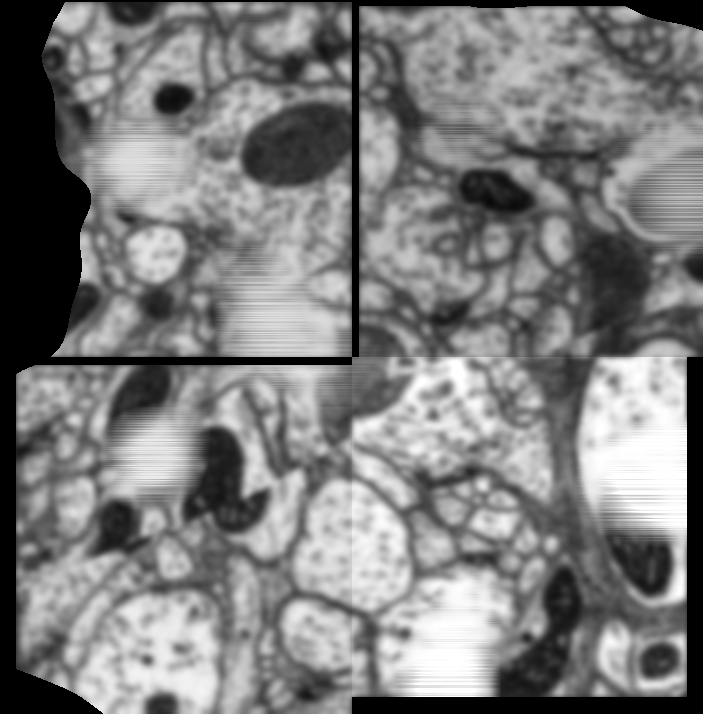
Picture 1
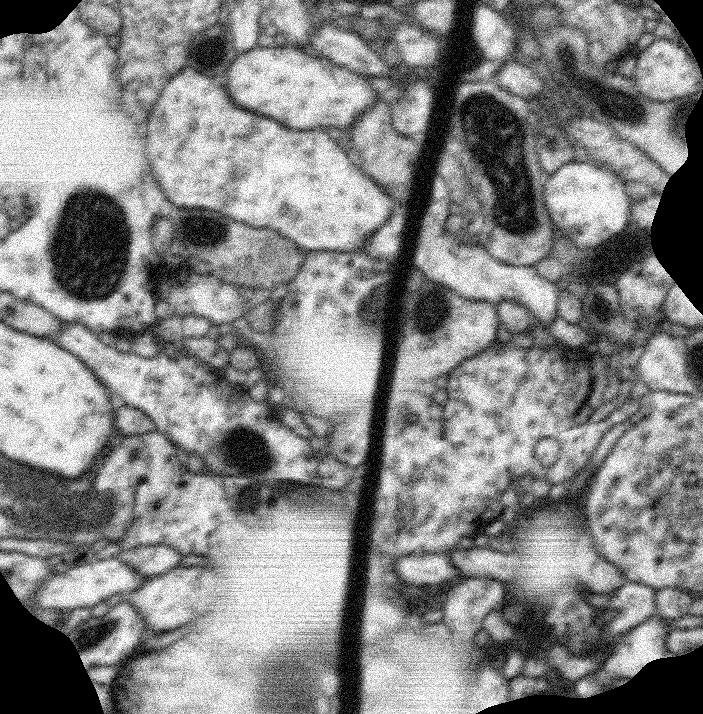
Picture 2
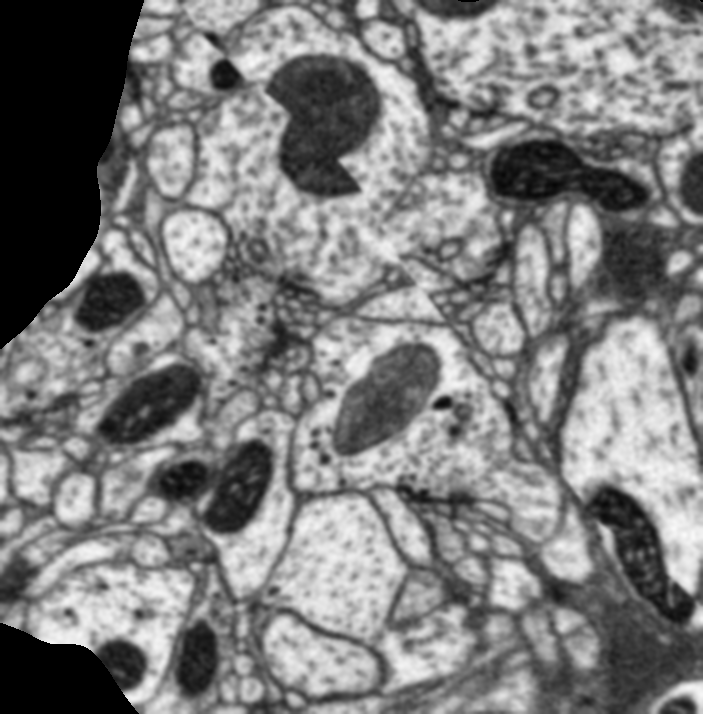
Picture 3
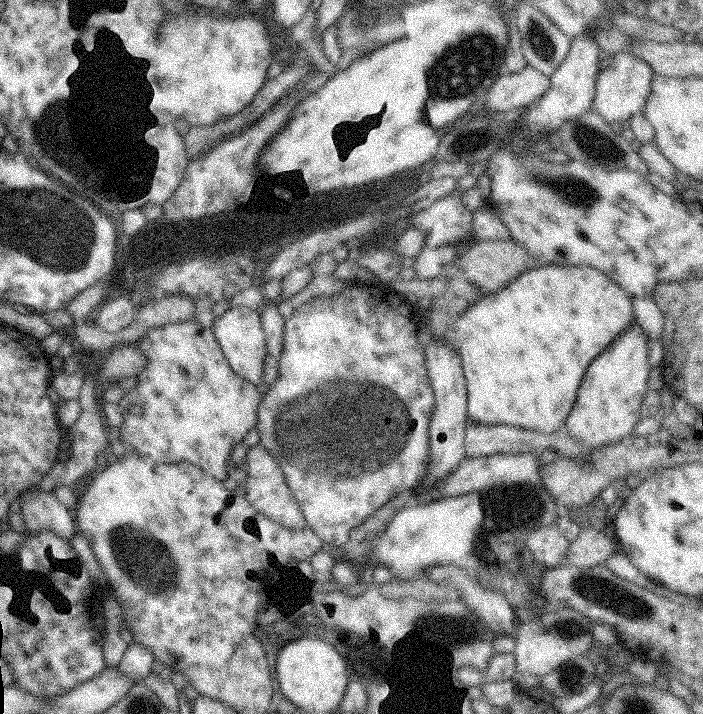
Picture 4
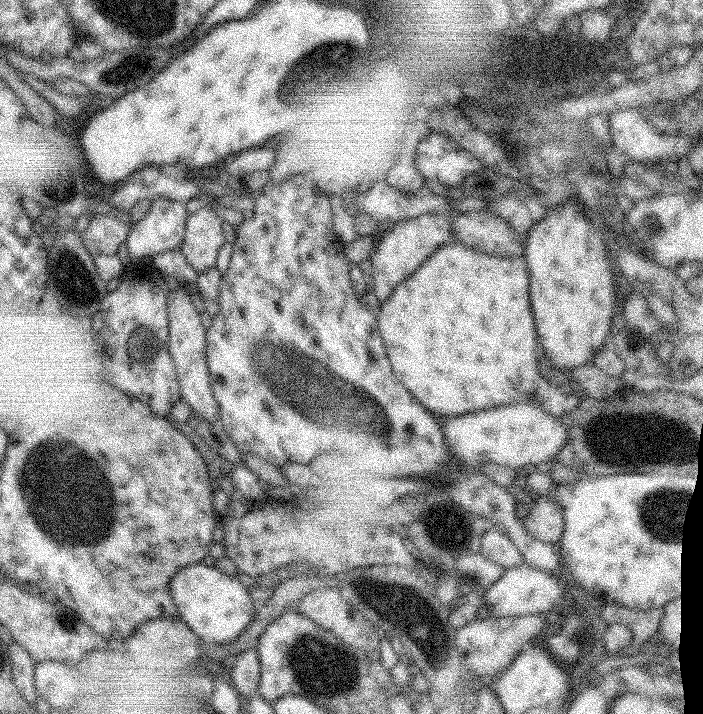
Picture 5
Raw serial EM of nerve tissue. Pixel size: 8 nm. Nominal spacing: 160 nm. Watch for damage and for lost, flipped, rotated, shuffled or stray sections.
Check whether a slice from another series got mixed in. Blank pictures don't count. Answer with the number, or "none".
none

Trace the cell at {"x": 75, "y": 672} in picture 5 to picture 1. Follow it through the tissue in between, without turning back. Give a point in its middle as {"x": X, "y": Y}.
{"x": 90, "y": 88}

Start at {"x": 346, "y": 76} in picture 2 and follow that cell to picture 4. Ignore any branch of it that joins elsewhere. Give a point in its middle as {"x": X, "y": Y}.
{"x": 609, "y": 404}

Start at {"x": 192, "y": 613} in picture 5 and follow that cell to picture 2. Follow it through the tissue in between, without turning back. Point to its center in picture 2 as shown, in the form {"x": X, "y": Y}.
{"x": 587, "y": 201}

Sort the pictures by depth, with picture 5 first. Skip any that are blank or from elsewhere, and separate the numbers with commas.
5, 3, 1, 4, 2

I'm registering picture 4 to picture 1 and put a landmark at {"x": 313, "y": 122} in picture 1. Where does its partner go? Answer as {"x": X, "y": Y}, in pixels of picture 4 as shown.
{"x": 123, "y": 567}

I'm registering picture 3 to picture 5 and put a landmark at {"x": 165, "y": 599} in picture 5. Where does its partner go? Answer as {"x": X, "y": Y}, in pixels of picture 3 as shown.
{"x": 211, "y": 190}

